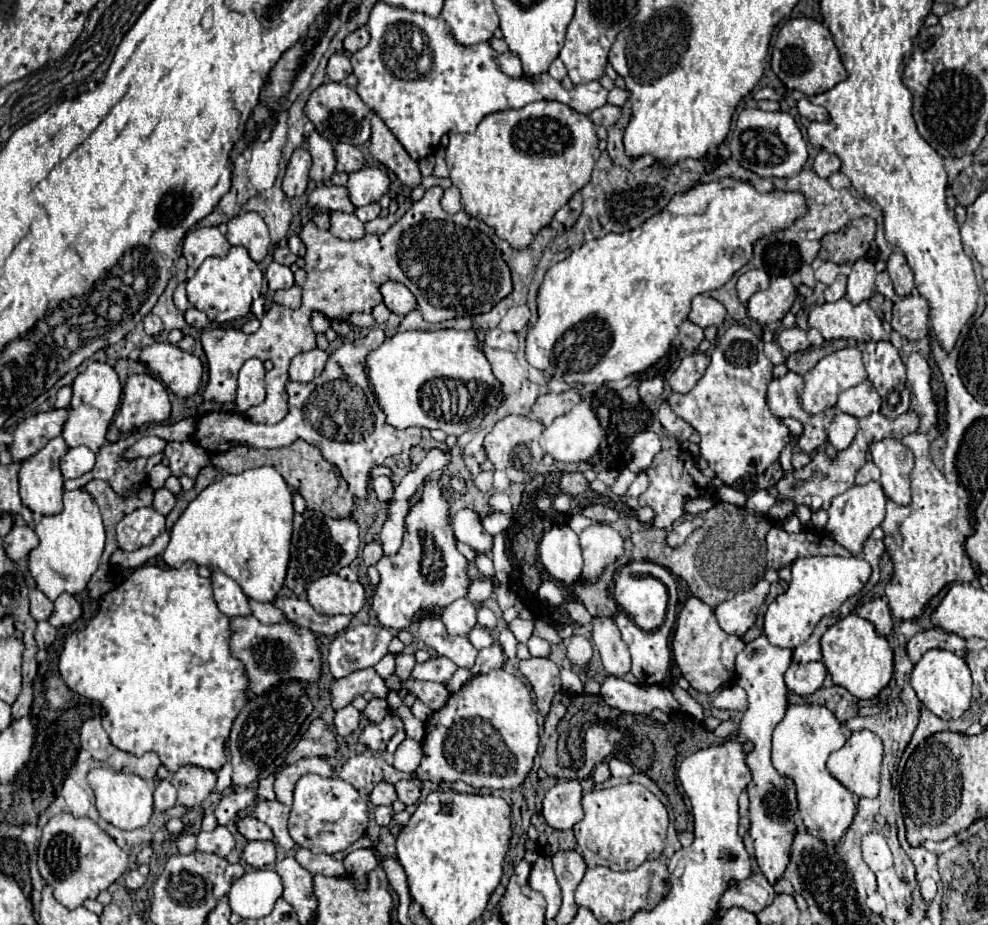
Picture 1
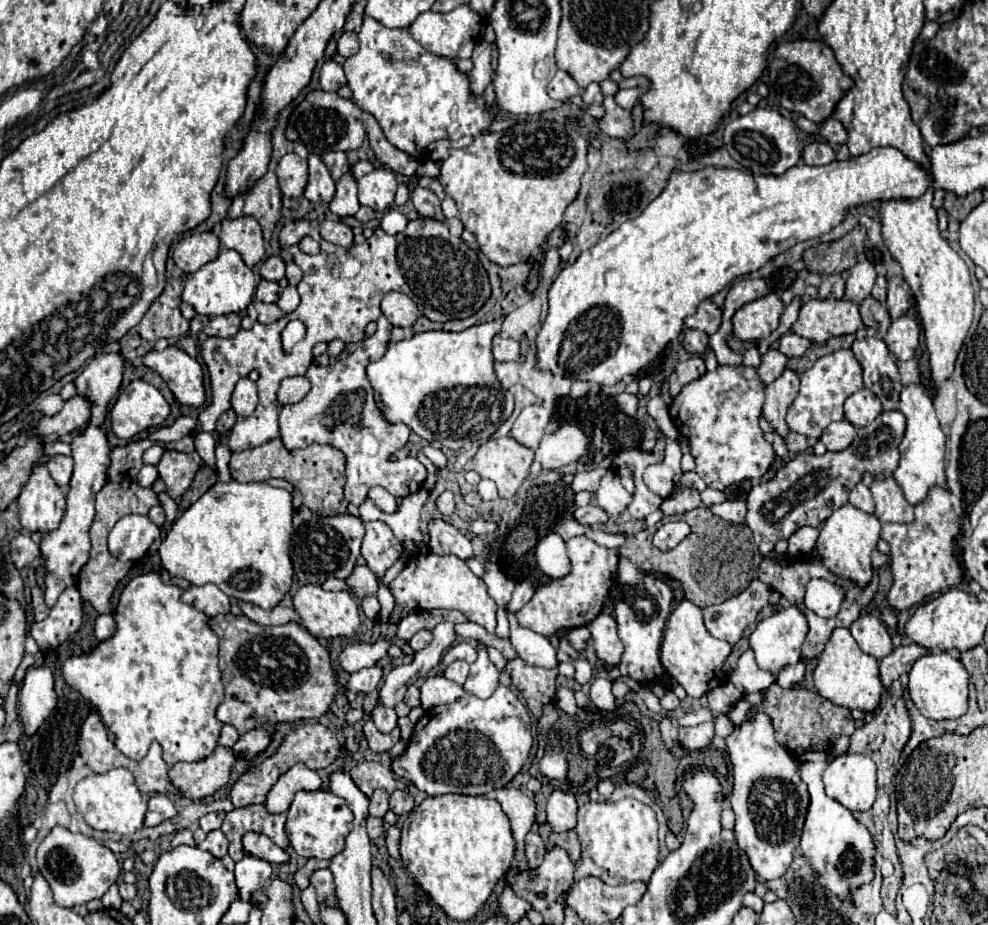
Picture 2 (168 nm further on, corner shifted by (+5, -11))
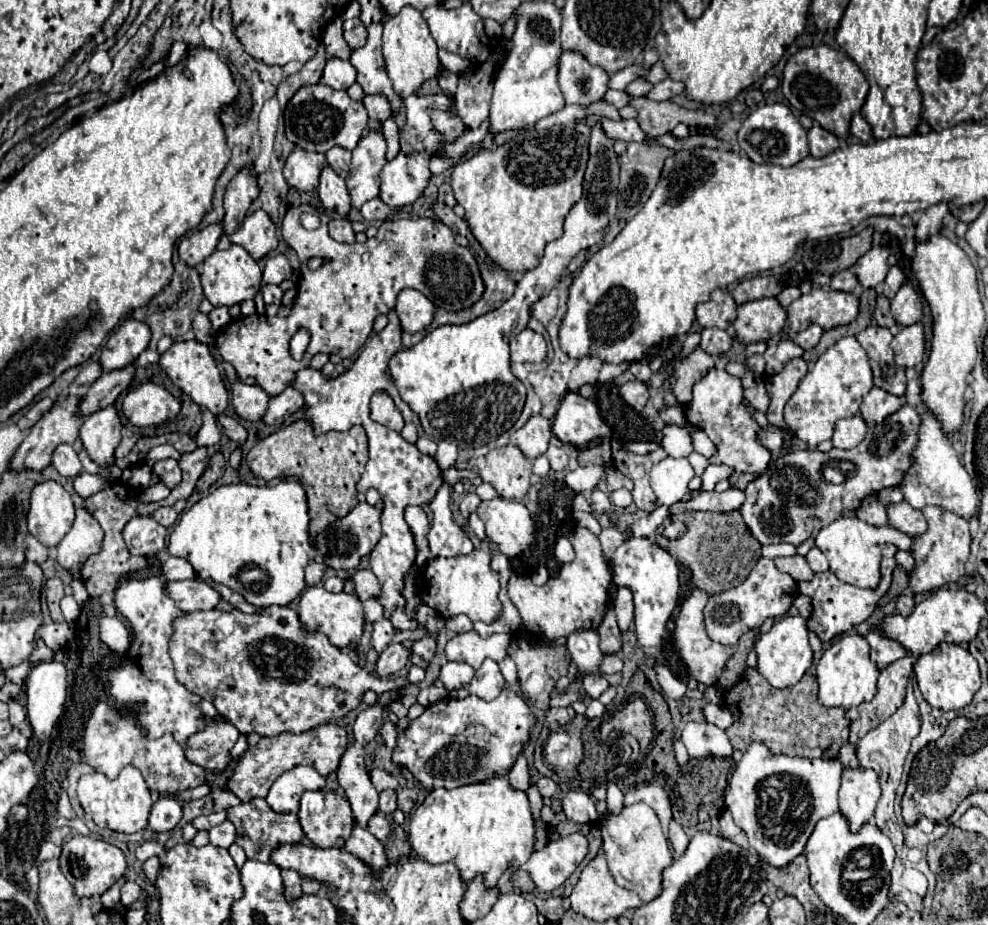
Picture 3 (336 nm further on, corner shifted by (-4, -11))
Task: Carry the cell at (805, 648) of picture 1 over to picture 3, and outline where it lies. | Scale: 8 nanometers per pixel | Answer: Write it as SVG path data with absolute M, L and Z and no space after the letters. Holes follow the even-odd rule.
M886 545L882 549L882 581L880 581L880 587L878 589L858 589L858 587L852 587L848 583L842 583L832 571L824 571L824 573L816 573L814 579L810 581L804 581L804 583L798 583L798 593L802 595L808 595L812 599L812 615L808 619L808 629L814 631L822 643L828 643L832 641L834 637L842 635L842 633L848 633L850 629L858 627L862 621L866 621L878 599L888 591L890 587L890 581L892 581L892 571L896 567L896 561L894 561L894 553L896 553L896 547L894 545Z

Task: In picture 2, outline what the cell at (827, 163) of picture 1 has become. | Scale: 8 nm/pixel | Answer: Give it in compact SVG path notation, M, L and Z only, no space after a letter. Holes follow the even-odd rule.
M811 141L805 149L803 149L803 163L807 165L827 165L835 159L835 151L831 145L827 145L827 141Z

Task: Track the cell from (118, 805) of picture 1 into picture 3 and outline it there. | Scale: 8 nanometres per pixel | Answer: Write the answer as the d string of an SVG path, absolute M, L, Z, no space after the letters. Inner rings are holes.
M124 767L116 779L108 779L102 773L82 775L78 783L78 801L100 829L112 829L118 833L138 833L146 829L152 807L150 789L134 767Z

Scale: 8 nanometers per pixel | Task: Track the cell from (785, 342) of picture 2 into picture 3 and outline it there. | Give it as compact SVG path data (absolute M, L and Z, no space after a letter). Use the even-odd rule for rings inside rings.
M810 325L808 329L800 331L800 333L794 337L794 343L796 343L796 345L800 345L804 351L810 351L810 349L814 349L814 347L818 345L818 341L820 341L822 333L824 333L824 329L822 329L822 327Z

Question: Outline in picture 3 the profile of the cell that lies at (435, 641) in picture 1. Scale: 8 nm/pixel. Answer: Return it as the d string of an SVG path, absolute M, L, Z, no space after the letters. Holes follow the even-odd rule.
M446 663L440 669L440 681L446 685L446 689L462 689L468 687L470 679L474 675L474 669L468 663Z

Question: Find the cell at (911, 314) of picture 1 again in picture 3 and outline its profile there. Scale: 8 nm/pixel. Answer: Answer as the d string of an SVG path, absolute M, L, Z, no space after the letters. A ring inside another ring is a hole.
M914 323L908 327L900 327L892 339L894 359L900 367L916 367L924 359L924 327L922 323Z

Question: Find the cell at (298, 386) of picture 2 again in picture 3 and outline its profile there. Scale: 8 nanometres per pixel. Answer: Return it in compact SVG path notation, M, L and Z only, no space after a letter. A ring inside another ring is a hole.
M286 387L284 393L270 399L268 411L264 415L266 425L282 425L292 413L302 409L304 395L296 387Z

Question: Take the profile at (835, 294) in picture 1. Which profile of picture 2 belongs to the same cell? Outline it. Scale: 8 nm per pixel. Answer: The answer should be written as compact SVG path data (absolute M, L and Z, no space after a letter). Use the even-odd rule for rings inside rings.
M827 275L821 281L819 287L819 297L827 299L827 297L835 297L835 299L843 299L845 295L845 281L841 275Z

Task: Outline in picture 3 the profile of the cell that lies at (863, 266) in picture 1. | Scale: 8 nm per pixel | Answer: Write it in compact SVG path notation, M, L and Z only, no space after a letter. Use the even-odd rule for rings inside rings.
M872 247L866 255L862 255L852 267L864 289L878 287L888 273L888 253L882 247Z

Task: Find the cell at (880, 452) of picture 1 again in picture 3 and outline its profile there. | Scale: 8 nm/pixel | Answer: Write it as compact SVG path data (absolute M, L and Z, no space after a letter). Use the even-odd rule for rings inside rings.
M906 501L888 505L886 513L888 513L888 523L890 523L894 529L898 529L898 531L902 531L902 533L906 533L906 535L910 535L910 537L924 533L926 527L928 527L928 525L926 525L926 519L924 519L924 515L922 515L922 511L920 511L920 509L914 509L914 507L912 507L910 503L906 503Z

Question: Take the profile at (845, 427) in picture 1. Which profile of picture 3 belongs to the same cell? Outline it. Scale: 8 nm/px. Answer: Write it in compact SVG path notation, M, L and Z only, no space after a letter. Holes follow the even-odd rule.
M860 415L850 419L840 419L836 423L832 443L836 449L854 449L866 435L866 423Z

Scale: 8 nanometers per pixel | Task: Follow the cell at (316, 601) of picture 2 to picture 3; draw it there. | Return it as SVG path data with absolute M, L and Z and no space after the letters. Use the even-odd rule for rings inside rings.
M310 585L300 595L298 615L300 619L304 619L304 627L308 627L308 631L324 633L330 639L330 643L336 647L346 647L362 637L364 613L362 613L362 601L358 599L358 595L350 595L344 591L330 593L322 585Z

